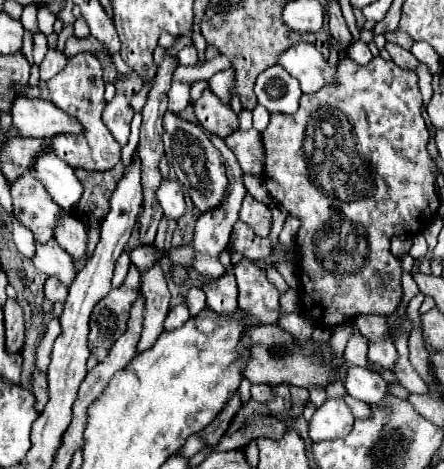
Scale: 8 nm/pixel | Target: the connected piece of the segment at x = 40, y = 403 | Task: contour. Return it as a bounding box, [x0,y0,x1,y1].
[33,371,49,413]

